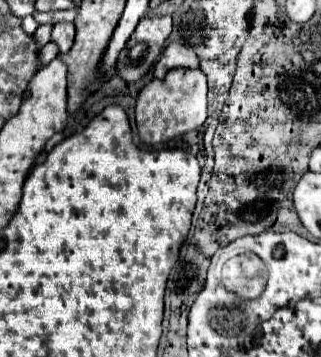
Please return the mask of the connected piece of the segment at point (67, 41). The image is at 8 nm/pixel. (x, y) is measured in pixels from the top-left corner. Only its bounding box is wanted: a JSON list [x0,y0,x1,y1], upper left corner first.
[52,23,74,53]

